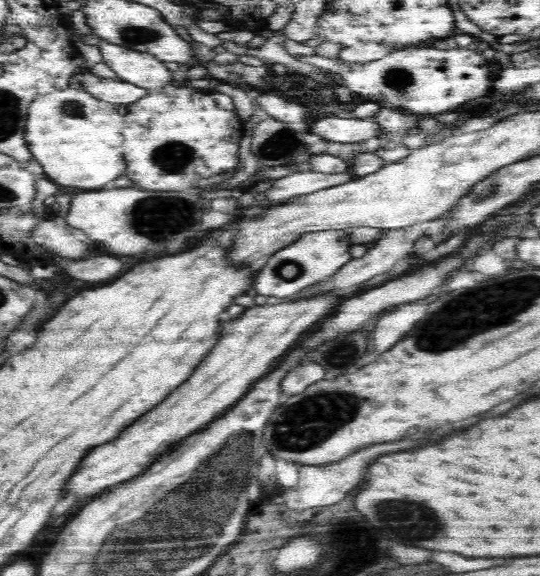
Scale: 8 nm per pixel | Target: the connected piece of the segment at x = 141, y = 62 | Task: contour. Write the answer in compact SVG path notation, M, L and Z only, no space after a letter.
M103 40L98 46L103 54L103 61L117 73L117 79L121 81L133 82L149 90L163 88L173 82L171 78L173 72L169 72L164 62L148 52L141 54L136 50L113 45Z

